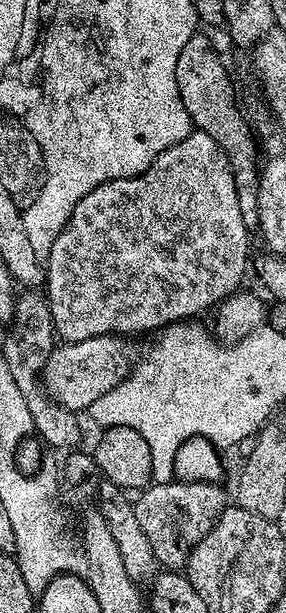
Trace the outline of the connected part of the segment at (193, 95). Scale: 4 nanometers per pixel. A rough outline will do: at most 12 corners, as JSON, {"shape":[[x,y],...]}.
{"shape":[[197,31],[177,55],[196,130],[232,165],[247,229],[258,226],[257,137],[227,65]]}

